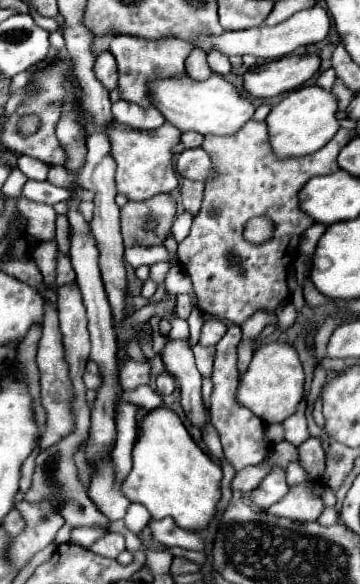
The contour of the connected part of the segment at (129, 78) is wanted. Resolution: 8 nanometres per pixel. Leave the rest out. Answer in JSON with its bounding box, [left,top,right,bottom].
[110,35,192,107]

